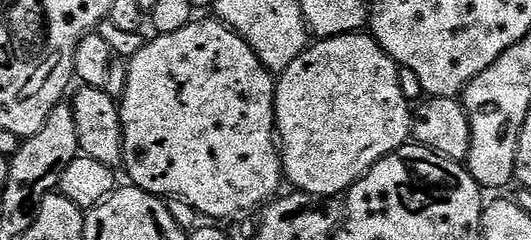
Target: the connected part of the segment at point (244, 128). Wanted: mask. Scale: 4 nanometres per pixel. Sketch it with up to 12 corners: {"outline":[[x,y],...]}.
{"outline":[[209,17],[128,60],[131,186],[277,198],[276,79]]}

